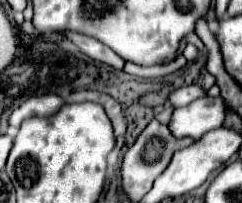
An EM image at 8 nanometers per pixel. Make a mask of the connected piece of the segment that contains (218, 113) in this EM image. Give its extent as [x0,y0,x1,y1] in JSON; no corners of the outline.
[168,96,226,138]

